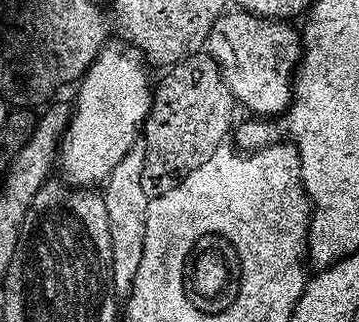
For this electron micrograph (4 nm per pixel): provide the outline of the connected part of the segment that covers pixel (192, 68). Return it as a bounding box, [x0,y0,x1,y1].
[143,52,239,197]

